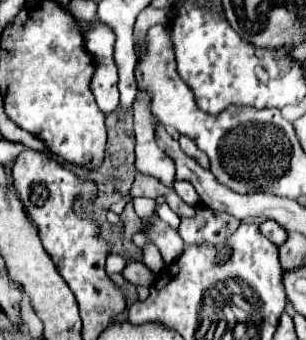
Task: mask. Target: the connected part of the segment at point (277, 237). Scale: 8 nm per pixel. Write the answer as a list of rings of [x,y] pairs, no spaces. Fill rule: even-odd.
[[[265,220],[265,222],[261,224],[261,234],[267,236],[267,238],[269,238],[273,244],[277,244],[277,246],[281,246],[281,244],[287,240],[287,230],[281,228],[275,220]]]

